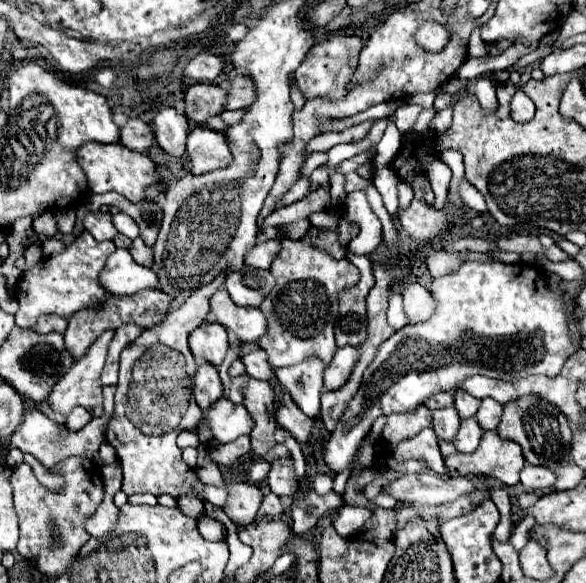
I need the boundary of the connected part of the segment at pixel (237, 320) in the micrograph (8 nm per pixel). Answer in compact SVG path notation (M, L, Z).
M218 289L210 297L210 311L214 321L232 329L242 341L256 343L266 333L266 319L256 307L238 307L232 303L226 289Z

